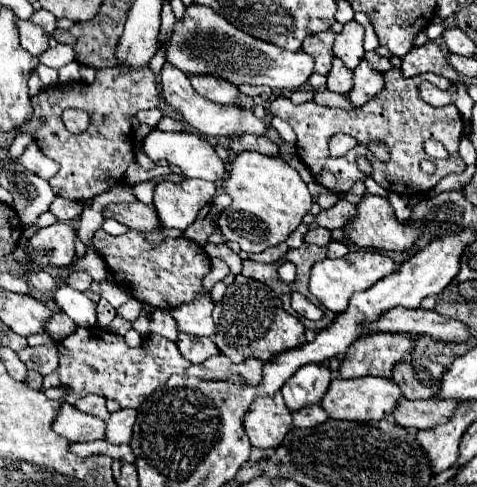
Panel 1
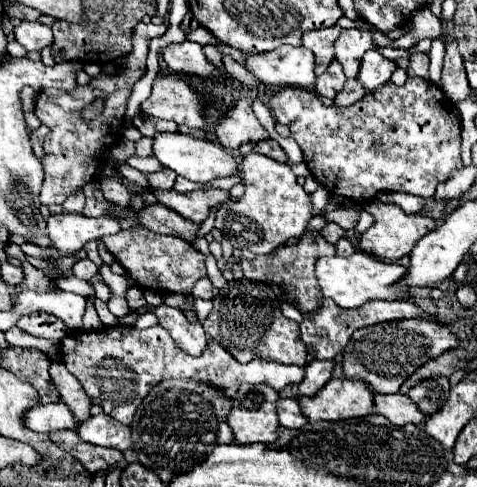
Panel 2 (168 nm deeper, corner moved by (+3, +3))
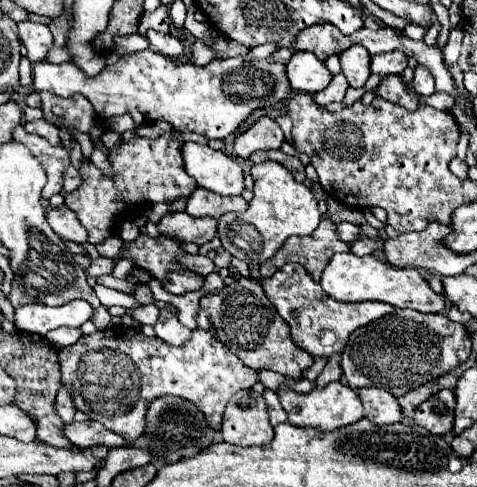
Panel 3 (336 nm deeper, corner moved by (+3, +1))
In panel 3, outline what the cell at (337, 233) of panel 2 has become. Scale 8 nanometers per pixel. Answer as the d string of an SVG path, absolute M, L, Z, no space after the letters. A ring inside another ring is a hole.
M338 223L338 233L340 233L340 239L346 241L346 243L352 243L360 237L360 227L354 225L354 223Z

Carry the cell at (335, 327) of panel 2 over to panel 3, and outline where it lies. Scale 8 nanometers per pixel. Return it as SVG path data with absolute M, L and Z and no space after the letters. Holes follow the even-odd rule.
M286 263L276 275L268 279L260 279L260 285L270 299L270 303L276 307L280 317L290 325L290 337L292 341L310 353L312 357L332 357L332 353L340 353L348 341L348 335L368 325L388 313L394 311L388 303L342 303L328 293L324 293L322 285L310 277L310 273L296 263Z

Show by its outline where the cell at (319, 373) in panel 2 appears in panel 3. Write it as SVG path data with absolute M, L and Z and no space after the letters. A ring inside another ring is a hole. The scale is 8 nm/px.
M328 359L328 363L326 363L326 367L324 367L324 371L320 373L320 377L316 379L316 385L318 387L324 387L324 385L328 385L328 383L332 383L332 381L338 381L342 377L342 367L340 367L340 363L336 361L336 359Z

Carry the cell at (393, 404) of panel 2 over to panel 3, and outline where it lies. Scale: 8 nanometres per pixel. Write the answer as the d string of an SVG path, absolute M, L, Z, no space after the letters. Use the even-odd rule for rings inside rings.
M362 387L358 397L364 405L364 417L376 425L392 425L404 421L400 405L392 393L376 387Z

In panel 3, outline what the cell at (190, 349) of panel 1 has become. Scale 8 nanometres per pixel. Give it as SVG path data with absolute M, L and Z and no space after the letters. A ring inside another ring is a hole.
M168 309L160 311L160 317L158 317L158 323L154 329L156 329L156 337L170 345L182 345L192 335L192 331L188 327L184 327L178 321L178 317L174 313L170 313Z

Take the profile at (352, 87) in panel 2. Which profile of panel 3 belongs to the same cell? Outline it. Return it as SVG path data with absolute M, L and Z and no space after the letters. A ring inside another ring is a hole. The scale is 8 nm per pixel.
M398 75L386 77L386 79L378 85L378 95L380 95L382 99L388 99L388 101L392 101L392 103L402 105L406 111L416 111L416 109L420 107L418 97L412 95L412 93L404 87L404 83L402 83L402 79L400 79Z

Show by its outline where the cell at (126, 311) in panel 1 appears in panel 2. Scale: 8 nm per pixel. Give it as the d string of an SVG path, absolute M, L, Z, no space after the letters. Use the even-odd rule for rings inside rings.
M130 287L130 289L128 289L126 301L128 301L128 305L130 305L132 311L136 311L136 309L140 309L140 307L146 307L144 293L142 293L142 289L138 289L138 287Z

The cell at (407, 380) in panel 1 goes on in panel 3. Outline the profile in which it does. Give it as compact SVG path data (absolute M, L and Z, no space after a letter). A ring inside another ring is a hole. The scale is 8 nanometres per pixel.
M442 389L416 409L414 421L432 435L448 435L454 425L454 409L456 401L452 391Z

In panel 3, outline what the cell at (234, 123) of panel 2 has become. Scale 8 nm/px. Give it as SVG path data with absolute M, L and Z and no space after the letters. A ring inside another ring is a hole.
M262 117L246 133L240 133L234 139L234 153L238 157L248 159L258 149L264 149L264 151L280 149L282 141L284 141L284 133L278 127L278 123L270 117Z

